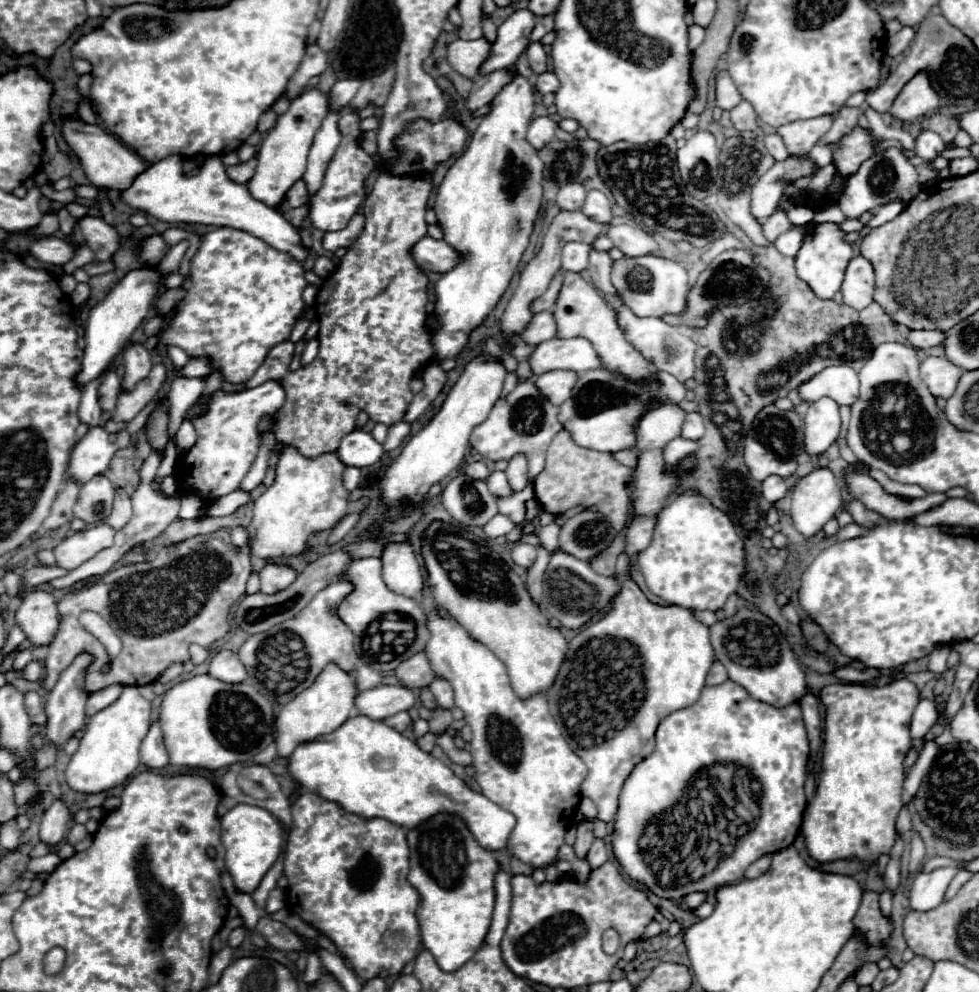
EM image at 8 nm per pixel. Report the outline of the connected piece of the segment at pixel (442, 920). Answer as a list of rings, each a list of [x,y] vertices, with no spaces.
[[[452,813],[432,815],[418,827],[410,829],[406,837],[410,847],[408,881],[420,893],[416,917],[420,923],[422,945],[436,957],[442,971],[458,971],[464,963],[472,959],[490,929],[490,919],[494,911],[494,873],[498,871],[498,861],[474,839],[462,817]]]

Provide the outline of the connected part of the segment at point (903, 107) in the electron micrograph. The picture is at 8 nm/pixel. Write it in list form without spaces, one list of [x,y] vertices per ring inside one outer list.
[[[918,71],[896,97],[890,113],[902,123],[910,123],[936,107],[940,107],[940,97],[930,85],[930,75],[928,71]]]

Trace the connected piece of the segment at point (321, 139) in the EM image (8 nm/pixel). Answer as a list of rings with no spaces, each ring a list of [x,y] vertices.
[[[328,113],[322,127],[318,129],[318,135],[314,137],[310,155],[308,155],[308,167],[304,173],[304,183],[308,189],[308,195],[314,197],[318,189],[322,187],[324,173],[328,169],[328,163],[340,143],[340,131],[338,131],[338,113]]]

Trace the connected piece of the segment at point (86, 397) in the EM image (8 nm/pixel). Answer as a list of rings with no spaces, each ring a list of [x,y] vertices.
[[[102,375],[90,383],[84,385],[84,393],[82,393],[82,403],[80,403],[80,409],[78,409],[78,417],[80,421],[84,421],[86,425],[94,427],[100,423],[100,405],[98,405],[98,387],[102,383]]]

